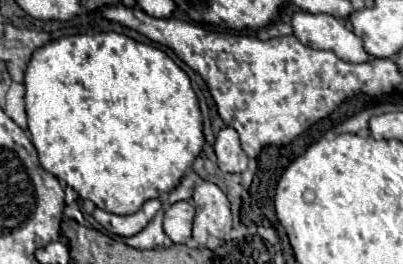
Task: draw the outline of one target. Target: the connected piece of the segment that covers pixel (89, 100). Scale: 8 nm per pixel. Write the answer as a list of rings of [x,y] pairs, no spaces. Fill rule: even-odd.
[[[102,32],[102,34],[76,34],[76,36],[62,36],[58,40],[52,40],[44,46],[40,46],[30,62],[28,68],[24,72],[24,88],[26,88],[26,116],[28,116],[28,130],[32,136],[32,142],[38,150],[38,160],[40,166],[44,170],[48,170],[50,174],[54,174],[58,180],[64,180],[80,198],[88,198],[92,200],[98,208],[118,214],[118,216],[126,216],[126,214],[134,214],[146,200],[150,198],[158,198],[164,192],[170,192],[178,180],[182,178],[182,174],[186,172],[186,168],[194,162],[194,158],[198,156],[202,144],[204,144],[204,134],[202,134],[202,114],[198,108],[198,98],[192,90],[190,78],[188,74],[178,68],[172,58],[168,58],[168,54],[164,54],[162,50],[150,46],[150,44],[142,44],[136,42],[124,34],[116,34],[116,32]]]

